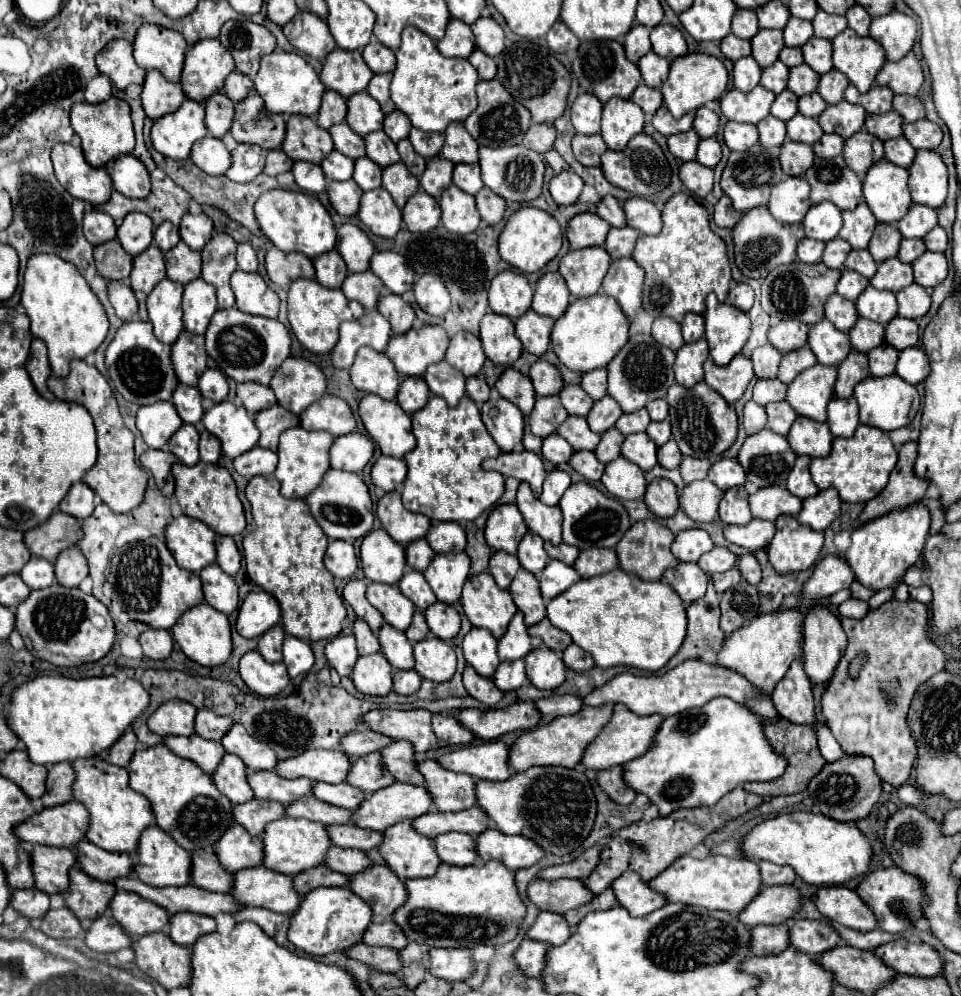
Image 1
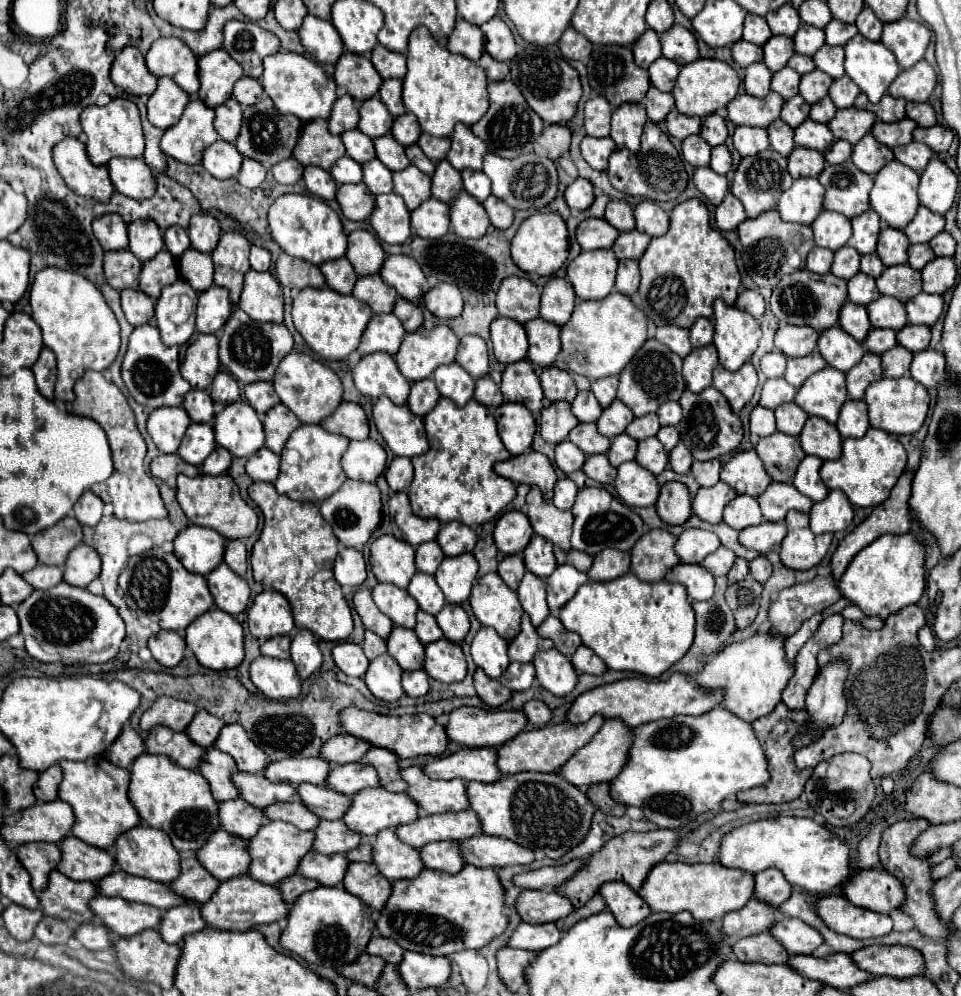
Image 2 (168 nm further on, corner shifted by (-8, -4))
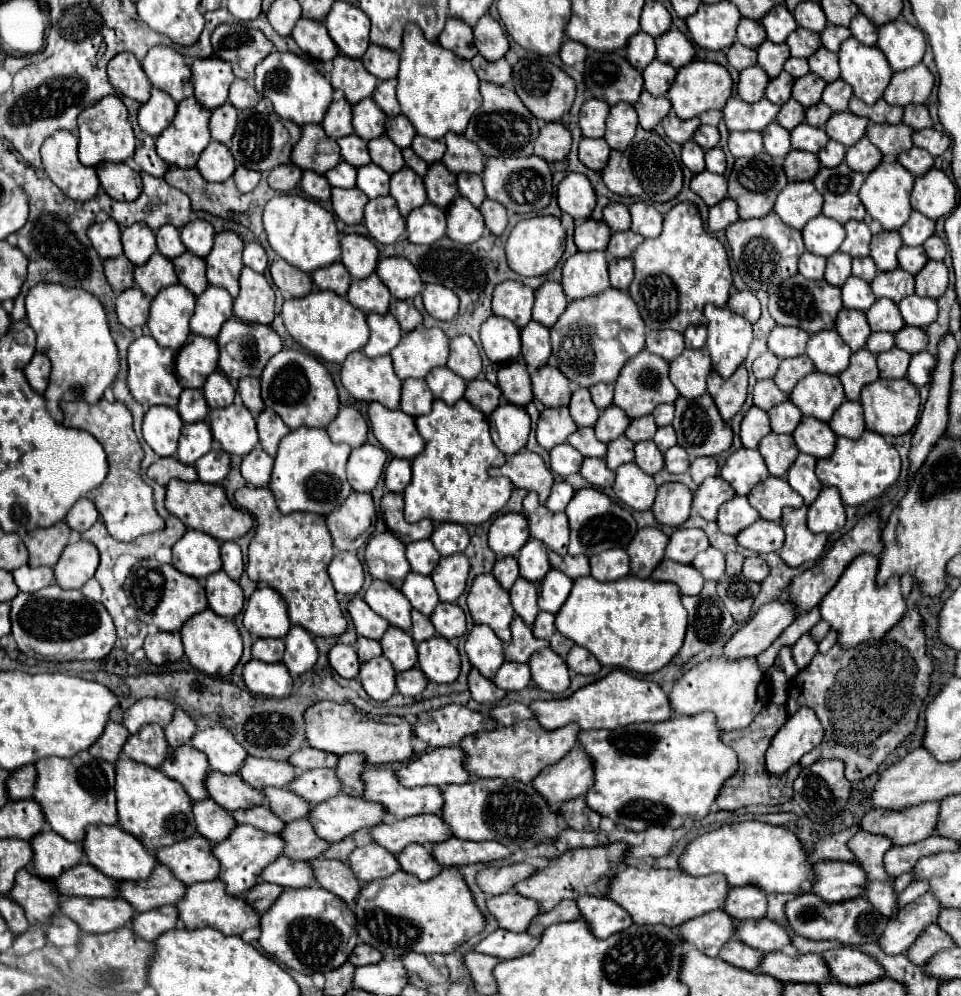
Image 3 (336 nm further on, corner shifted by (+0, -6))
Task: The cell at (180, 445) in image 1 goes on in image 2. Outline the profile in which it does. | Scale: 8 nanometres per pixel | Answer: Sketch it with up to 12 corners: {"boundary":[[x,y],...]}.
{"boundary":[[192,423],[178,455],[200,467],[216,447],[212,425]]}

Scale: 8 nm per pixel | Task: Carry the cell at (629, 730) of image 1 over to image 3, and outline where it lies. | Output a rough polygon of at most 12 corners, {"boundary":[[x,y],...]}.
{"boundary":[[580,745],[536,775],[532,787],[554,809],[592,787]]}

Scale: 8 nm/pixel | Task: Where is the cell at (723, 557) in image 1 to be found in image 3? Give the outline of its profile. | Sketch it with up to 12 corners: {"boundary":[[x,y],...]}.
{"boundary":[[708,547],[692,565],[704,579],[724,575],[724,553]]}

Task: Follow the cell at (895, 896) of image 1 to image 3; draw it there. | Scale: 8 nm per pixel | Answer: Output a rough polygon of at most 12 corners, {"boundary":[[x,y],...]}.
{"boundary":[[818,861],[812,891],[826,903],[862,895],[856,863]]}

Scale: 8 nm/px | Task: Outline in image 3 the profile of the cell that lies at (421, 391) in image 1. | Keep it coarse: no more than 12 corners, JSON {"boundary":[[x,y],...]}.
{"boundary":[[408,379],[400,409],[426,415],[434,395],[424,379]]}

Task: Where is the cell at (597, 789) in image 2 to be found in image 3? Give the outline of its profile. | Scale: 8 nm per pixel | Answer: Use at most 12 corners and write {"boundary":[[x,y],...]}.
{"boundary":[[584,797],[562,803],[566,827],[598,831],[600,819]]}

